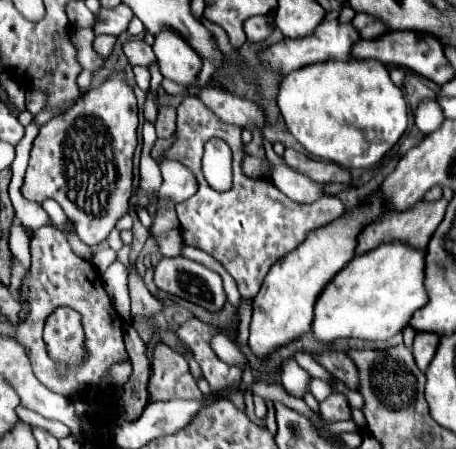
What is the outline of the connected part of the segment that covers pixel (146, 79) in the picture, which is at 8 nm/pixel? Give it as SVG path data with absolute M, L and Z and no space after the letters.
M134 66L134 74L136 74L136 84L146 92L150 86L150 72L144 66Z

